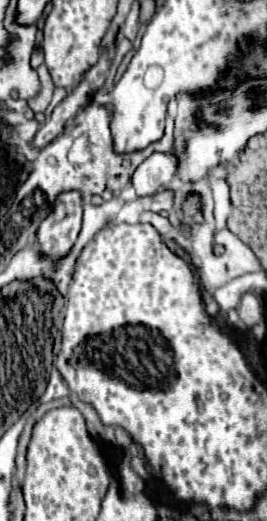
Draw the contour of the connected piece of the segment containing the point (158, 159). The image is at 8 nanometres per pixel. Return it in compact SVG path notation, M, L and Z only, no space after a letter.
M164 153L150 155L134 173L132 185L138 193L138 197L154 195L158 189L164 189L170 185L172 177L176 175L178 163L174 157Z

